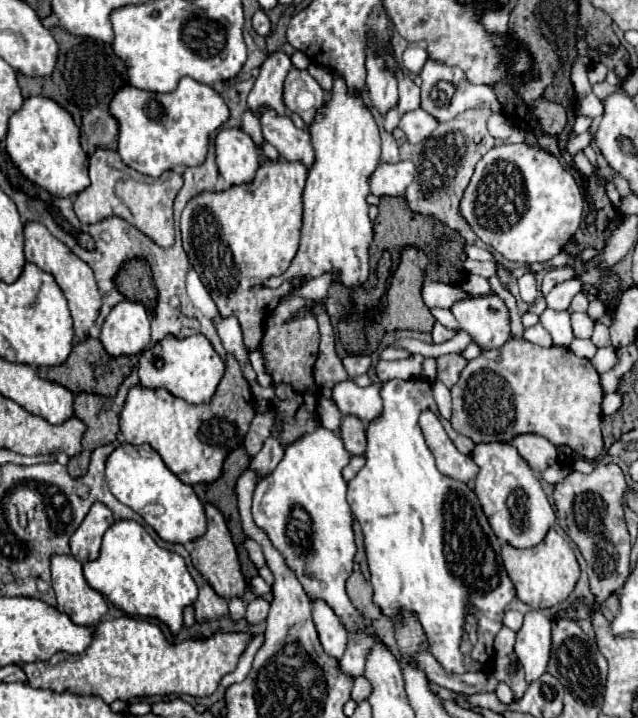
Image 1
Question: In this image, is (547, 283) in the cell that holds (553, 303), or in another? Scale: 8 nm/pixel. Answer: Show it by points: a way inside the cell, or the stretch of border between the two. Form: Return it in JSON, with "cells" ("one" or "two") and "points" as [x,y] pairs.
{"cells":"two","points":[[545,297],[558,283],[563,283],[564,281],[567,281],[568,279],[571,279],[575,276],[580,276]]}

